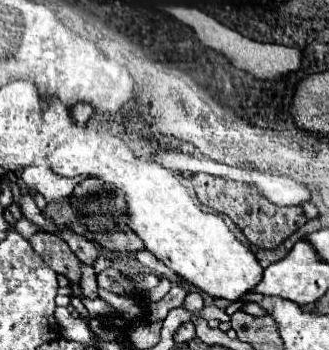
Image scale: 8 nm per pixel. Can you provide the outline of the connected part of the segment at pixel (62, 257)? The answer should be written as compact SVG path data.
M38 230L32 238L28 238L32 248L42 256L42 260L58 274L64 274L70 282L80 280L80 260L70 250L70 246L58 238L56 234Z

